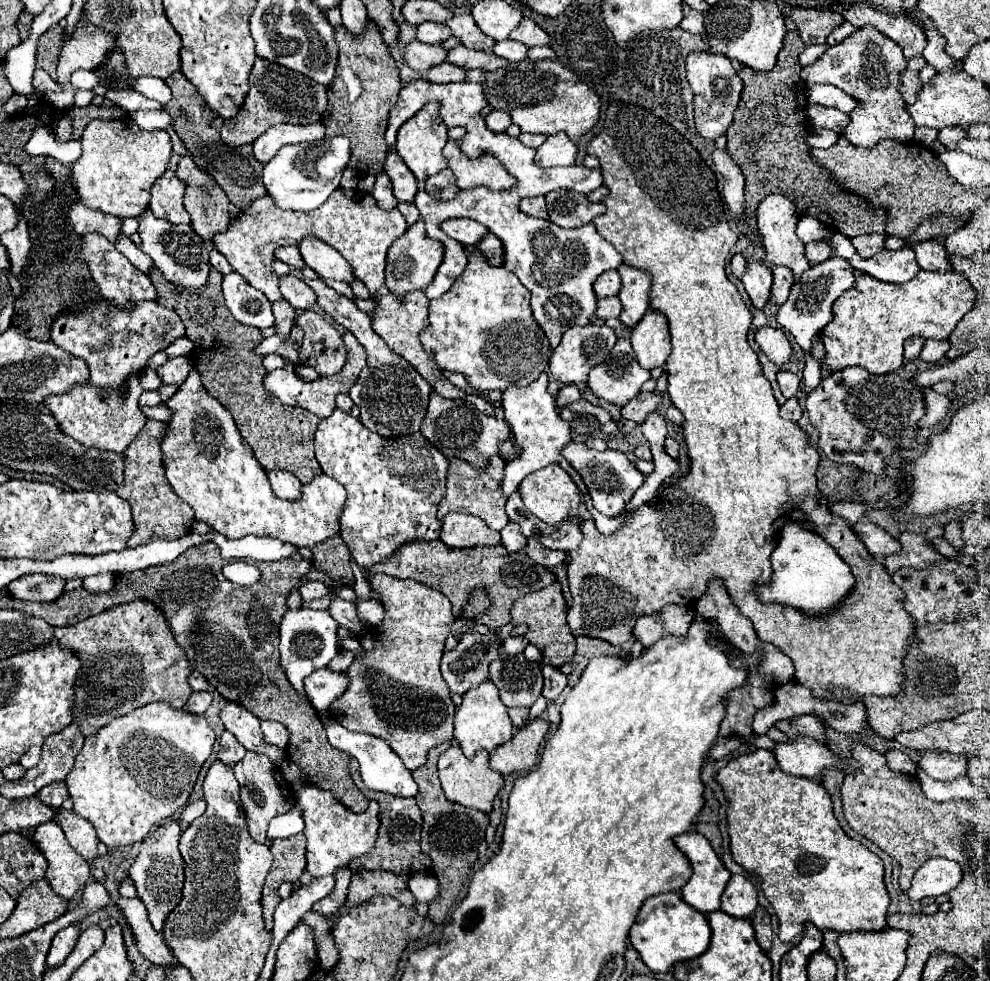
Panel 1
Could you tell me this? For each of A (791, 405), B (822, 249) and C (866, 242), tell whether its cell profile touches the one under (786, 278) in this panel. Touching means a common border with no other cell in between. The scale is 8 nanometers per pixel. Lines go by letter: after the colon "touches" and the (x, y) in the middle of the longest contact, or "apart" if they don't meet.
A: apart
B: apart
C: apart

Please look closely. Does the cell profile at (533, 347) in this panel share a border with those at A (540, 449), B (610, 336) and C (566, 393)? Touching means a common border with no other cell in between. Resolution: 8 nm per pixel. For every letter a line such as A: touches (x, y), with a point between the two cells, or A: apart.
A: touches (526, 385)
B: touches (548, 361)
C: apart

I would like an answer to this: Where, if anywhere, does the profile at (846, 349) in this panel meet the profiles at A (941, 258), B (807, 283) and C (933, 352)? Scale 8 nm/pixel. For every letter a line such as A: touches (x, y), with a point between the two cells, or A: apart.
A: touches (936, 271)
B: touches (835, 300)
C: touches (936, 339)

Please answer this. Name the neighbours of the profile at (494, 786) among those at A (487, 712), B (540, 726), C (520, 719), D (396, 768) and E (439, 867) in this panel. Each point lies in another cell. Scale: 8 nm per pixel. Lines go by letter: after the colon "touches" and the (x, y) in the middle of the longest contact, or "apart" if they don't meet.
A: touches (466, 755)
B: touches (492, 767)
C: apart
D: apart
E: touches (443, 790)

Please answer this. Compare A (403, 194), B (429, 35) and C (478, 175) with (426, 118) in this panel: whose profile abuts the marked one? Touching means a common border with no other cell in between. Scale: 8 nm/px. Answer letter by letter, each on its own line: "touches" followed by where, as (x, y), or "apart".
A: touches (405, 164)
B: apart
C: touches (444, 155)

